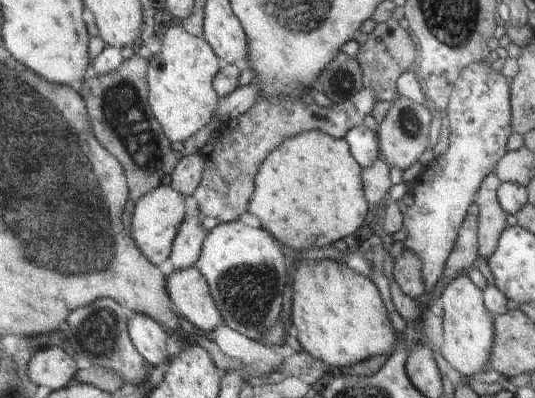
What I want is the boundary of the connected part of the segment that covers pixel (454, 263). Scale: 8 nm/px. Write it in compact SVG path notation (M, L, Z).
M474 204L458 232L458 241L454 244L454 251L447 256L445 276L449 278L473 266L477 258L477 214L479 214L479 209L477 204Z

